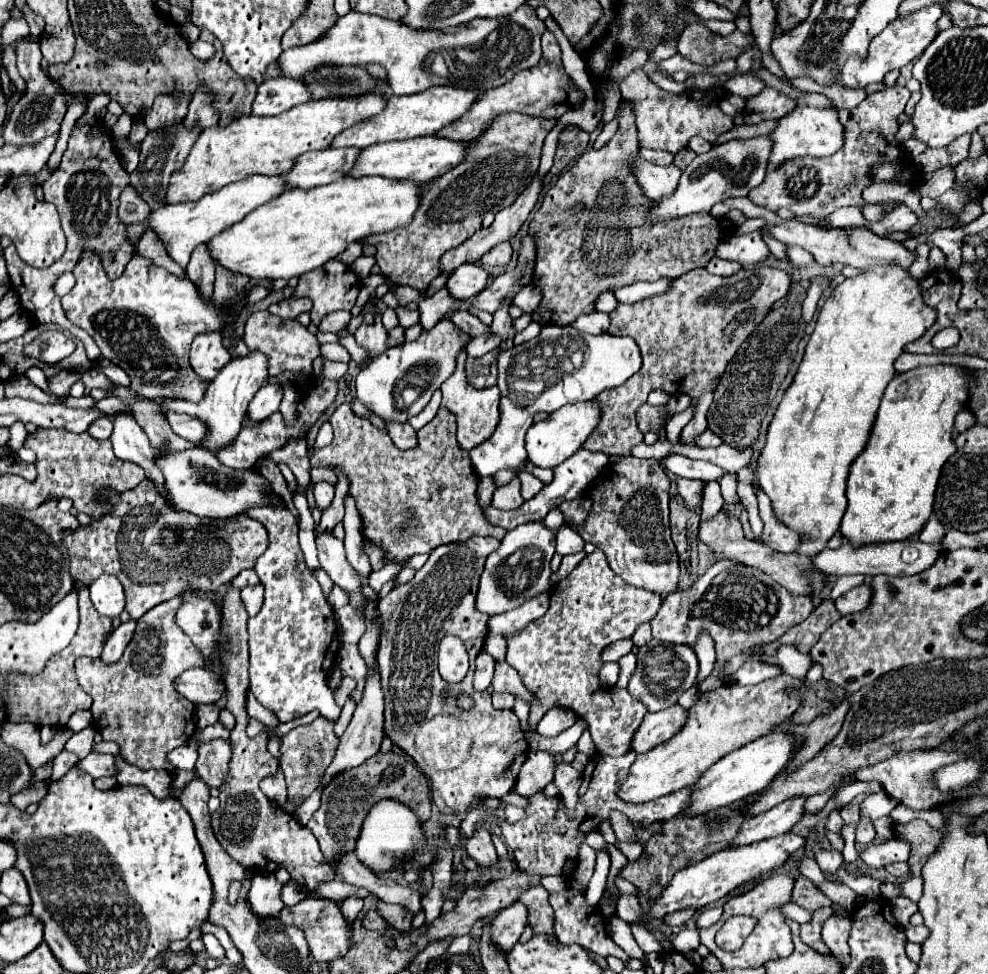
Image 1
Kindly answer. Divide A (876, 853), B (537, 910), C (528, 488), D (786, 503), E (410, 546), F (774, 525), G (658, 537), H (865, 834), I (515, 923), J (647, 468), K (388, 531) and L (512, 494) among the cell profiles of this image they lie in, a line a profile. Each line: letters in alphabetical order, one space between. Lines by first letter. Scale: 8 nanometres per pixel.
A
B
C
D
E K
F
G J
H
I
L

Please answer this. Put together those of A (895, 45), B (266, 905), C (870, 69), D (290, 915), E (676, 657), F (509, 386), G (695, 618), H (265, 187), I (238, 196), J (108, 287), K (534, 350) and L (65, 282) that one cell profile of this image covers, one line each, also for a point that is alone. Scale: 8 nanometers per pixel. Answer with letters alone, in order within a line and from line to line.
A C
B
D
E
F K
G
H I
J
L

